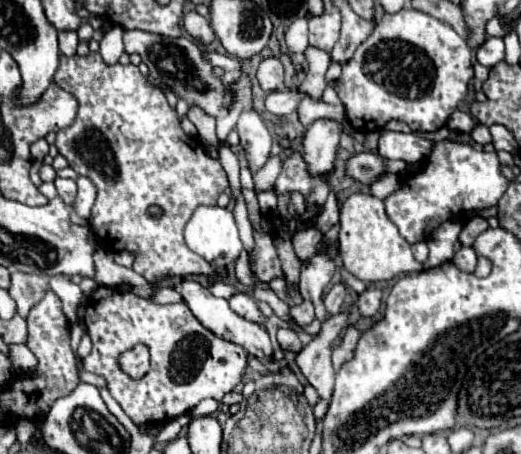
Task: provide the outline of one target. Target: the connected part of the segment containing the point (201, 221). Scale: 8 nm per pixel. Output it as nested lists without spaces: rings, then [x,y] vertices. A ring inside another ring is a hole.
[[[200,206],[192,214],[184,232],[192,252],[214,266],[230,266],[244,248],[234,216],[220,206]]]

